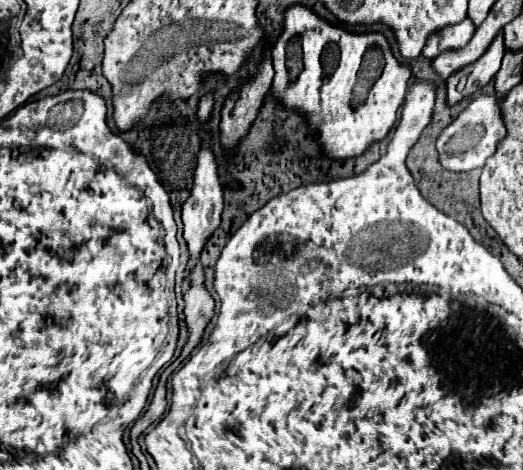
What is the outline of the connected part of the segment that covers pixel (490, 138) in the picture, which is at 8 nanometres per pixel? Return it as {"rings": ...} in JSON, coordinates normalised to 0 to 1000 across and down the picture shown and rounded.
{"rings":[[[920,198],[912,211],[904,211],[881,245],[843,279],[836,296],[836,321],[843,351],[859,364],[897,364],[908,355],[924,355],[927,343],[950,321],[950,309],[966,296],[969,274],[966,274],[966,253],[962,253],[962,223],[966,206]]]}

